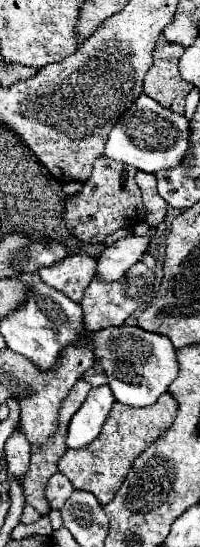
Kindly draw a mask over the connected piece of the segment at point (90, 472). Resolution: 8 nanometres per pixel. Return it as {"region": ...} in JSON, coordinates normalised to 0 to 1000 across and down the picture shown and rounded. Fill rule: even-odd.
{"region":[[[815,718],[785,729],[785,737],[745,744],[645,744],[575,733],[505,795],[425,817],[335,821],[335,828],[305,835],[295,861],[335,868],[335,876],[375,894],[455,898],[505,923],[535,923],[615,887],[665,843],[775,803],[795,803],[835,781],[855,781],[875,759],[885,759],[885,733],[865,733],[855,718]]]}

